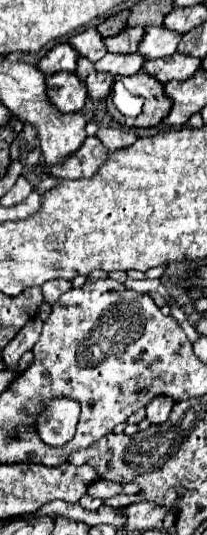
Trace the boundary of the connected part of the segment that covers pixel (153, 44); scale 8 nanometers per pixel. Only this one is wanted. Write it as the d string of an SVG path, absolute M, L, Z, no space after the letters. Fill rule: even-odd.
M149 27L149 29L145 29L143 41L139 43L139 53L145 59L171 57L177 51L179 39L181 39L181 35L165 29L165 27Z

